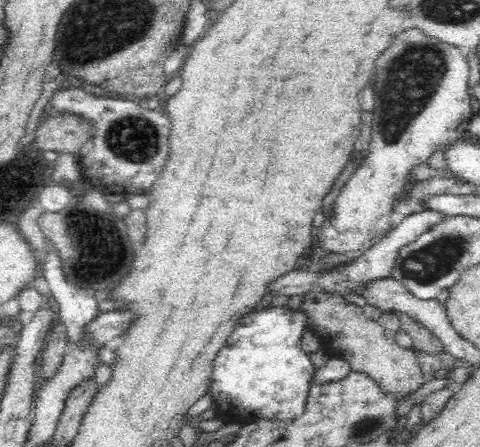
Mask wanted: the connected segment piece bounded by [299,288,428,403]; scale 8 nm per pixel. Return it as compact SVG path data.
M312 288L304 294L299 311L306 315L306 327L319 337L330 358L345 360L354 372L365 372L379 386L380 392L394 398L395 403L426 382L428 376L420 369L414 350L398 345L394 339L395 331L386 330L377 321L368 319L362 307L342 296Z

